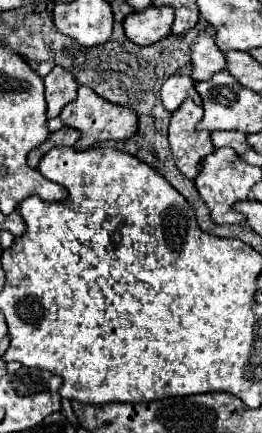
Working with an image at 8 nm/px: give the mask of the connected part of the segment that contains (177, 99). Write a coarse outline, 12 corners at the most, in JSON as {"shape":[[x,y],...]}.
{"shape":[[186,65],[162,85],[162,105],[172,113],[184,99],[200,105]]}

